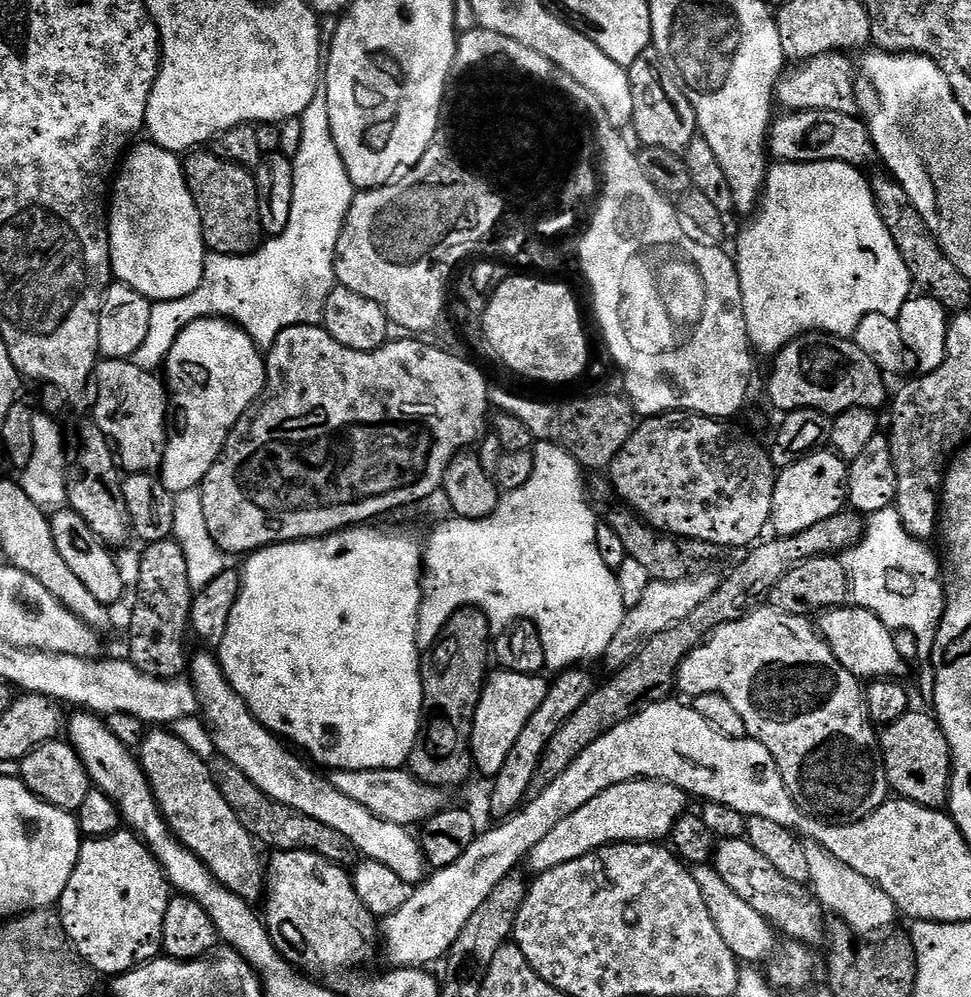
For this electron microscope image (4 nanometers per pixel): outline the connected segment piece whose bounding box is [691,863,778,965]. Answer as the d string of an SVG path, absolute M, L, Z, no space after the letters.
M711 863L698 864L691 869L694 882L698 882L698 890L702 890L702 898L706 898L706 906L710 910L710 918L714 918L714 926L718 926L718 934L726 941L726 946L736 955L737 961L745 965L767 962L772 959L778 948L777 929L769 924L750 902L742 902L726 882L722 882L722 874L718 874Z

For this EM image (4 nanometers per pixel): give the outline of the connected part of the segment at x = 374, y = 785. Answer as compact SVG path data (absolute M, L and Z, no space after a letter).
M379 768L378 770L336 770L331 773L332 784L346 798L358 802L358 806L366 806L370 814L378 814L386 822L394 822L405 826L423 825L425 820L435 816L445 807L445 793L433 784L423 784L411 772L399 768Z

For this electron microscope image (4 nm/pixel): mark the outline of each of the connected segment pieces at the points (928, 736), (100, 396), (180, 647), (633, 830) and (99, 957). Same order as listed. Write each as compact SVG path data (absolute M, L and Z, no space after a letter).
M910 710L893 724L883 725L878 747L884 762L889 789L899 799L927 808L943 809L952 791L952 751L946 734L931 711Z
M101 359L92 371L90 384L96 387L91 419L112 445L121 469L128 474L159 473L170 435L170 393L165 381L132 360Z
M175 538L160 540L158 543L147 545L143 550L145 552L138 566L138 580L136 582L138 588L138 602L132 612L130 624L128 626L128 652L126 652L126 656L136 669L141 670L142 673L146 674L148 677L156 677L159 680L175 680L185 675L186 669L190 664L189 653L184 653L184 632L186 636L186 629L189 627L188 615L192 609L194 590L190 586L190 578L186 575L186 554L182 554L182 546Z
M631 780L610 786L610 790L586 802L582 810L574 810L570 818L562 818L528 853L526 864L533 868L533 873L539 874L562 866L562 862L574 862L574 858L582 858L607 844L663 841L671 837L672 827L685 815L687 808L684 807L688 803L685 792L665 780Z
M121 830L112 836L103 836L97 840L85 839L80 846L80 857L74 866L74 874L70 874L70 882L66 882L66 890L62 894L58 905L60 921L66 930L69 942L76 947L76 952L92 968L93 973L105 972L108 978L115 978L121 972L129 972L137 964L146 964L150 960L157 959L162 952L162 922L166 918L166 906L170 899L170 885L167 876L164 875L164 867L152 857L152 851L144 843L137 833L131 830Z

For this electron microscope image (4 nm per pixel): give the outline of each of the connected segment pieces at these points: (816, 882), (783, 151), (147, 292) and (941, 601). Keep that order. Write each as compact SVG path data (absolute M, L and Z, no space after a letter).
M805 843L806 862L810 866L810 885L815 897L820 901L821 909L825 913L833 912L836 916L841 916L843 923L847 927L853 928L861 937L868 938L871 932L884 934L888 928L898 919L898 913L890 894L886 890L879 888L870 878L862 878L858 870L850 870L846 862L840 862L830 854L830 850L823 848L821 844Z
M806 110L788 112L784 117L773 119L768 130L768 150L771 159L786 164L809 164L841 160L847 164L865 166L876 156L876 147L868 133L867 123L852 112Z
M145 142L134 148L123 157L110 192L108 241L113 277L153 302L186 298L194 294L202 282L206 249L198 206L194 206L194 198L188 189L184 165L177 153L159 148L157 144Z
M893 506L871 513L867 517L864 535L860 537L860 541L842 553L844 569L852 591L851 603L855 607L865 608L878 614L878 618L882 618L882 622L887 628L912 632L916 639L917 649L924 654L931 653L940 629L940 619L944 617L946 603L942 568L937 557L936 560L932 557L932 552L928 547L929 545L925 541L916 540L909 534L902 522L899 510Z

